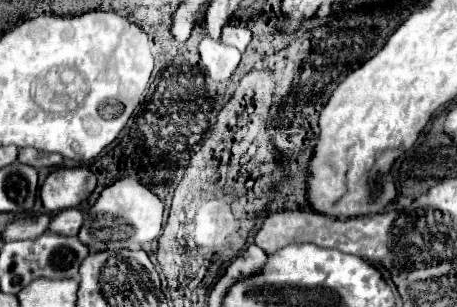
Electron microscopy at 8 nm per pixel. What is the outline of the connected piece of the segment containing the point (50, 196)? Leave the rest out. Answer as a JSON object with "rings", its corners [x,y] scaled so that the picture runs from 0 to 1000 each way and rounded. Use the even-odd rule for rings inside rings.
{"rings":[[[127,547],[96,586],[88,612],[88,645],[105,691],[131,691],[193,651],[206,612],[210,573],[197,547]]]}

